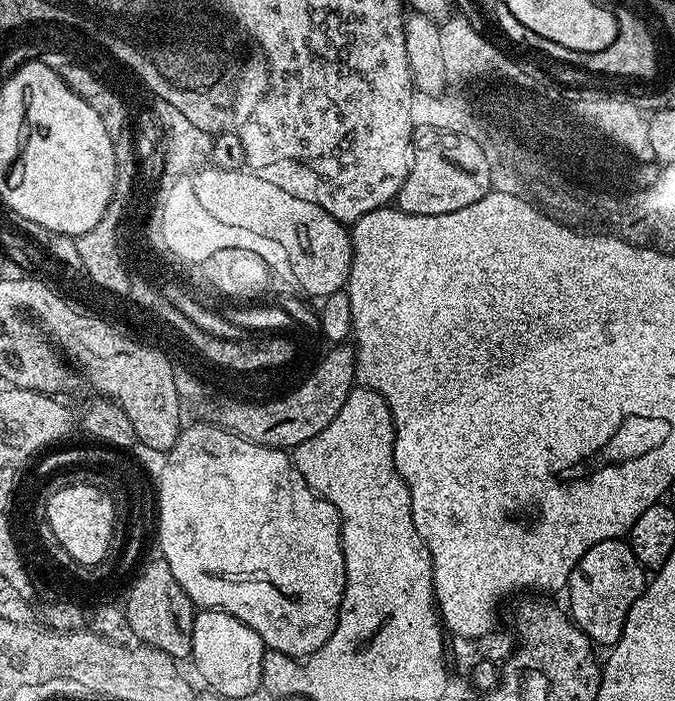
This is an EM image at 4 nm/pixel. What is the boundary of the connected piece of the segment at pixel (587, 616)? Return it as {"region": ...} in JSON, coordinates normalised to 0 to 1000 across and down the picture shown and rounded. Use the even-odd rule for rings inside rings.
{"region":[[[923,769],[886,773],[862,790],[856,807],[850,807],[844,819],[839,867],[853,892],[877,912],[879,920],[905,922],[921,910],[927,876],[933,876],[933,864],[939,864],[956,837],[957,812],[945,802],[935,775]]]}

